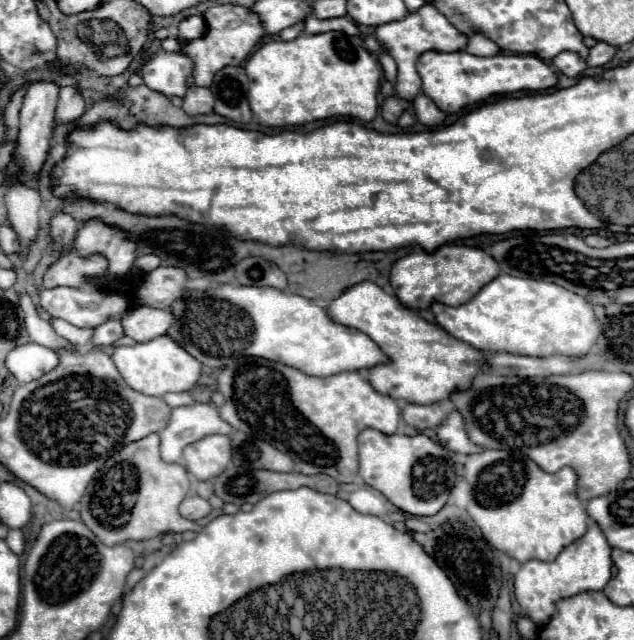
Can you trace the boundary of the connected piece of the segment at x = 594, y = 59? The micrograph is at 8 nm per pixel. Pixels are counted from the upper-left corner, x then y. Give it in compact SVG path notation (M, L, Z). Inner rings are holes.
M598 42L590 50L590 56L586 58L586 62L588 62L590 68L602 68L602 66L606 66L614 58L614 54L616 54L616 48L614 46L610 46L606 42Z

